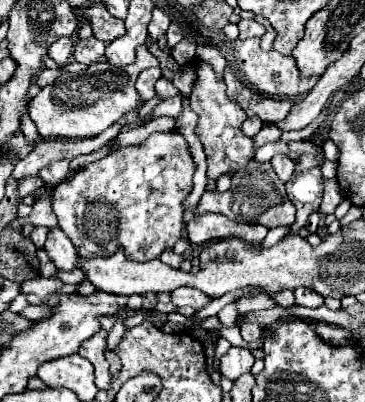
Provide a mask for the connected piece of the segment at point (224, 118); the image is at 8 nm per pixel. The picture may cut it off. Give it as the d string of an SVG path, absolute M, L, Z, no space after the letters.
M197 60L195 66L197 66L197 80L193 84L193 92L189 100L191 100L193 112L197 112L199 116L197 134L207 154L207 176L215 180L225 174L233 176L233 172L245 168L245 164L249 164L253 158L253 142L241 132L241 124L247 118L247 114L237 102L229 100L229 96L225 94L225 82L217 80L209 64Z

